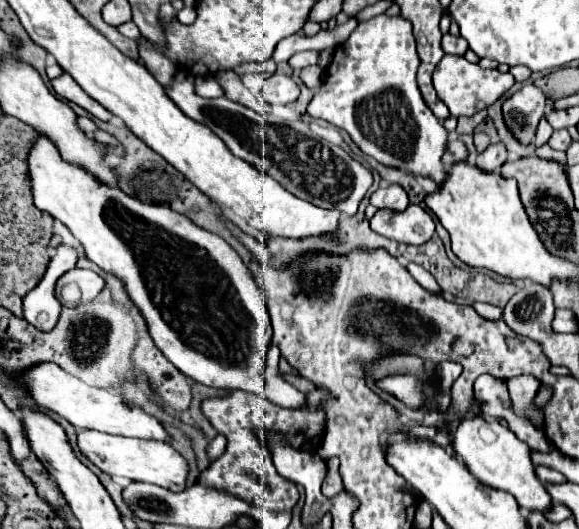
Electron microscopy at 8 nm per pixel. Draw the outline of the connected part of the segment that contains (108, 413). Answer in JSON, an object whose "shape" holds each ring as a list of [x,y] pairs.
{"shape":[[[43,363],[35,369],[27,369],[27,377],[21,377],[21,383],[29,387],[31,397],[35,403],[47,411],[53,411],[65,417],[77,429],[97,429],[103,433],[123,435],[123,437],[137,437],[137,439],[153,439],[153,441],[171,441],[171,435],[165,427],[149,413],[145,413],[139,405],[115,395],[107,389],[95,389],[71,377],[55,363]]]}

